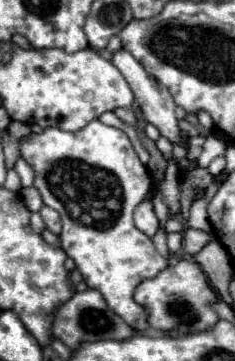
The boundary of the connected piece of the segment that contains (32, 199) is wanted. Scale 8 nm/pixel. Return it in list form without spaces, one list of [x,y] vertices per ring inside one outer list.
[[[31,186],[31,188],[23,188],[19,194],[21,194],[25,206],[27,206],[31,212],[39,212],[39,210],[41,210],[43,200],[41,200],[41,194],[39,194],[37,188],[33,188],[33,186]]]

